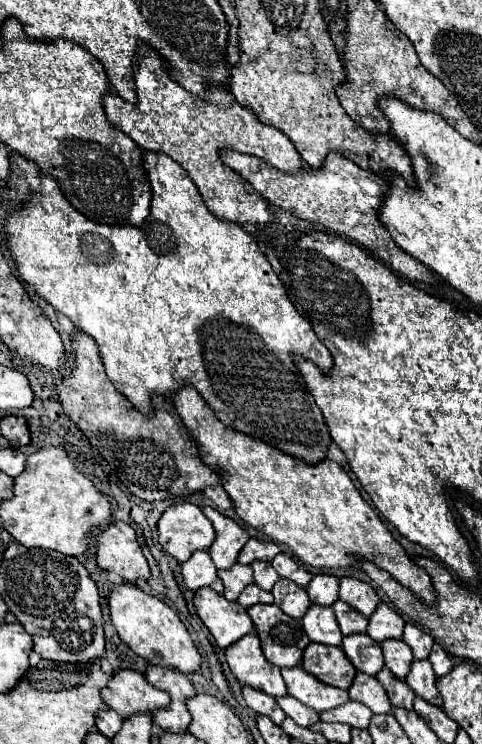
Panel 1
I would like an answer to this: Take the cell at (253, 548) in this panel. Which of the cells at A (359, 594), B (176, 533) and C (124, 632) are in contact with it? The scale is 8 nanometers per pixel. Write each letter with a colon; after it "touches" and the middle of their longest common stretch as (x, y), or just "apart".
A: apart
B: apart
C: apart

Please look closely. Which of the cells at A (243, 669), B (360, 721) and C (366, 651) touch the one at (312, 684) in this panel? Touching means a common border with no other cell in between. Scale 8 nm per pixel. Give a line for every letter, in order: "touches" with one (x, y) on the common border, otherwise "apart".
A: touches (284, 681)
B: touches (334, 707)
C: apart

